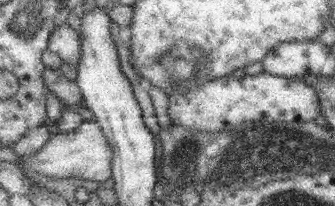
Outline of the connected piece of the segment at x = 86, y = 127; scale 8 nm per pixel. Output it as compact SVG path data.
M86 116L75 131L58 132L31 156L19 156L19 165L25 167L25 169L35 171L37 175L45 175L45 177L51 177L51 179L76 177L101 184L102 181L111 178L110 165L112 157L111 145L107 143L99 123Z

